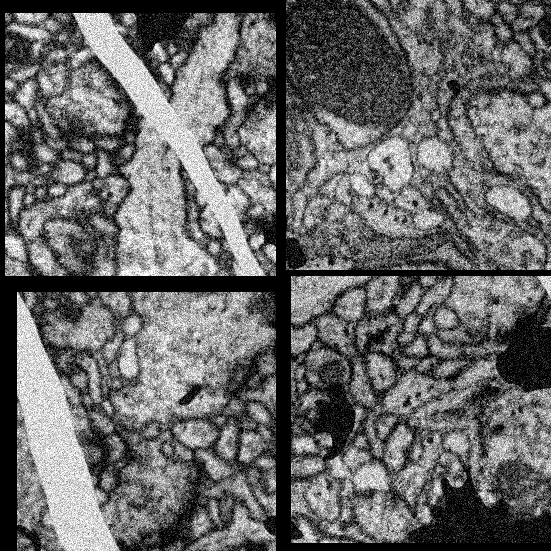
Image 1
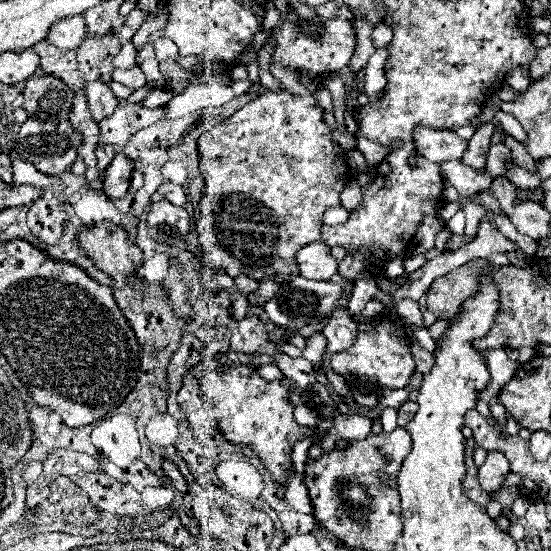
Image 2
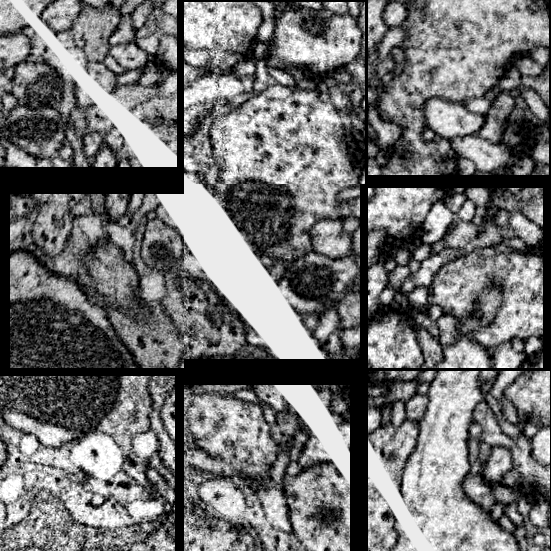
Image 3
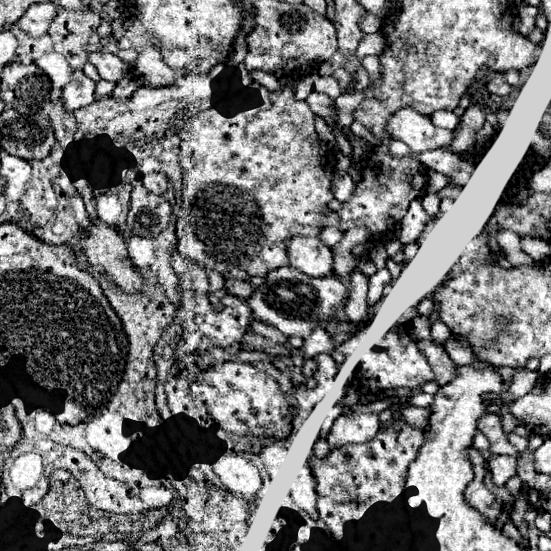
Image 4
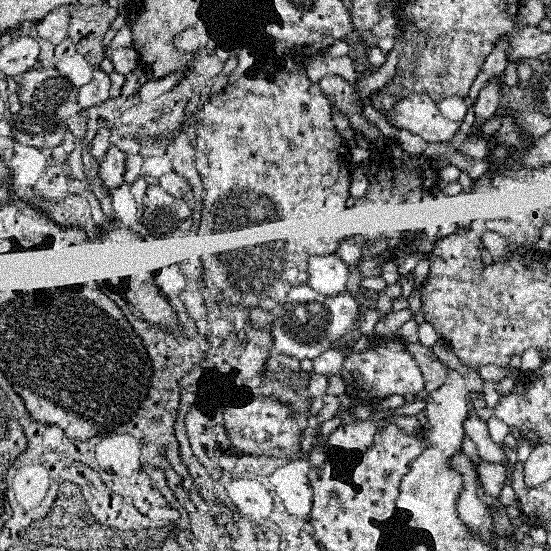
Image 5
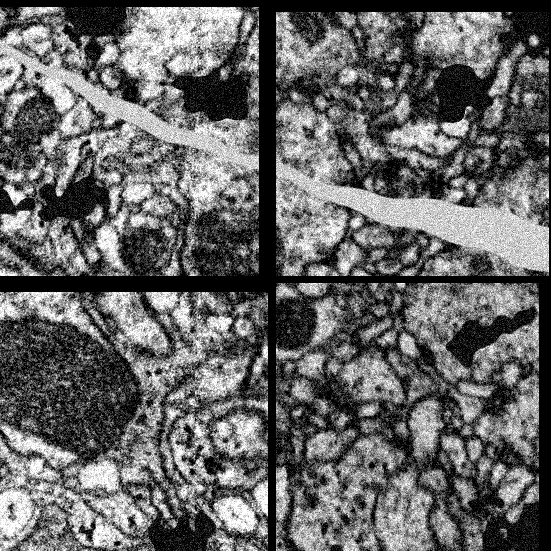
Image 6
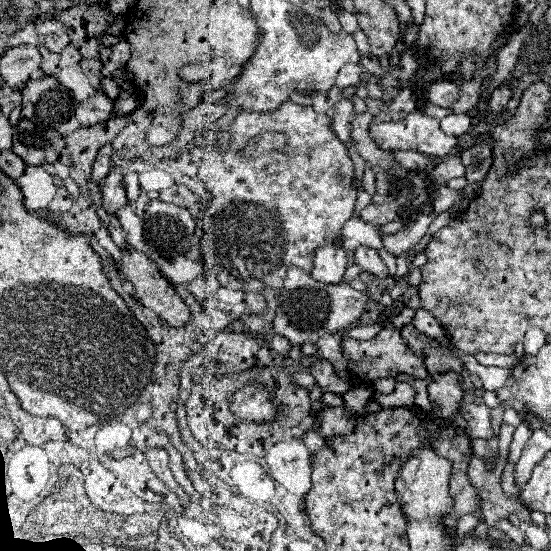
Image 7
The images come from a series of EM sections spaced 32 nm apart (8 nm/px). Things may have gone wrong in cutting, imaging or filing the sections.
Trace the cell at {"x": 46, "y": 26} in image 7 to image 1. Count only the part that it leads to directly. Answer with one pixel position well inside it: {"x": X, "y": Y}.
{"x": 350, "y": 306}

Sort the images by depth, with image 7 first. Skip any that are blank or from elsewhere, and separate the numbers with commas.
7, 6, 5, 4, 3, 2, 1

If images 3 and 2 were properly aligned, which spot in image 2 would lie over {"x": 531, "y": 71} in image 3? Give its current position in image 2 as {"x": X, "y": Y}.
{"x": 511, "y": 97}

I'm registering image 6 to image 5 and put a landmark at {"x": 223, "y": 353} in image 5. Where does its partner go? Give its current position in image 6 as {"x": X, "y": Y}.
{"x": 205, "y": 363}

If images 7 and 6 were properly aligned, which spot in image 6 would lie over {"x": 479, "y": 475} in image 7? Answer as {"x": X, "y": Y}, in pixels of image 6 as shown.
{"x": 457, "y": 510}

